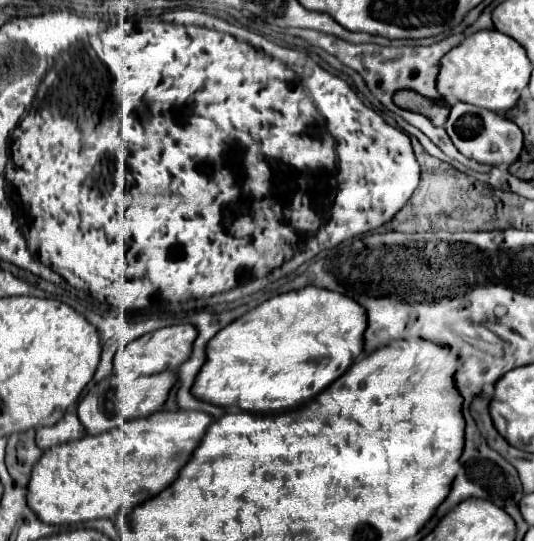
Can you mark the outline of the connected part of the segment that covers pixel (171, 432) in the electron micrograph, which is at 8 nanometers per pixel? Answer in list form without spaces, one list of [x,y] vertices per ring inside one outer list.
[[[159,411],[143,419],[131,419],[123,423],[123,427],[115,427],[101,435],[85,435],[83,439],[47,449],[31,471],[27,483],[27,505],[43,523],[49,525],[73,525],[101,517],[115,517],[115,513],[123,509],[127,513],[139,503],[155,497],[177,477],[179,469],[203,439],[209,423],[211,415],[201,411]]]

